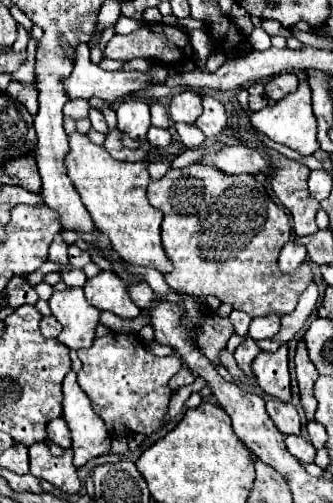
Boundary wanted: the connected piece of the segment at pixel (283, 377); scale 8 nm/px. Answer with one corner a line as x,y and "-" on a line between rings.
281,346
275,352
259,352
259,356
251,364
251,370
265,394
281,398
283,402
291,400
287,346

